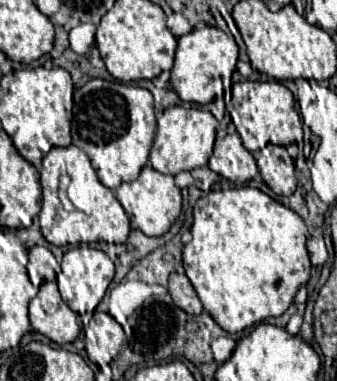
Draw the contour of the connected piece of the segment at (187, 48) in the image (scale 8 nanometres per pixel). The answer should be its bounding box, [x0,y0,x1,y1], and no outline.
[171,25,239,122]

